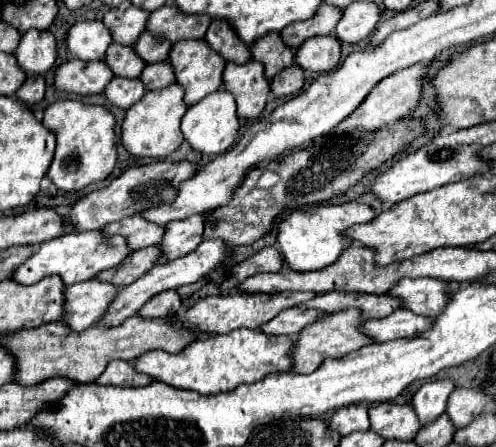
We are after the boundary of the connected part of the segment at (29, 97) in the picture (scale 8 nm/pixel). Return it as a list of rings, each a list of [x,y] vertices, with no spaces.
[[[28,75],[24,85],[16,91],[16,97],[26,105],[34,105],[44,99],[44,91],[46,91],[44,77],[42,75]]]

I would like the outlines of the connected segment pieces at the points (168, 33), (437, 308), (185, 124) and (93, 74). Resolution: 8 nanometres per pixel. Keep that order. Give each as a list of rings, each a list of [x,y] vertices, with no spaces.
[[[166,3],[164,7],[156,9],[154,13],[150,13],[146,31],[164,37],[172,43],[180,41],[180,39],[196,39],[196,37],[204,37],[208,25],[210,25],[210,17],[204,15],[186,15],[180,13],[180,9],[176,9],[174,3]]]
[[[404,279],[398,281],[386,295],[402,301],[402,309],[410,309],[416,315],[436,317],[448,303],[446,281],[442,279]]]
[[[220,89],[208,97],[204,97],[204,101],[198,101],[196,105],[192,105],[186,115],[182,117],[182,133],[184,139],[202,153],[222,153],[228,147],[232,147],[236,143],[238,137],[238,129],[240,129],[240,119],[236,113],[236,99],[232,97],[232,93],[226,93],[226,89]]]
[[[72,59],[58,67],[56,87],[76,95],[94,95],[102,93],[114,73],[104,61],[80,61]]]

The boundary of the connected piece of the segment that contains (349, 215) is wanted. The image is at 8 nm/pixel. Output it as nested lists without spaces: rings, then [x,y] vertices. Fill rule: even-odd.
[[[348,201],[342,205],[322,205],[322,207],[310,207],[310,209],[300,209],[292,211],[278,227],[276,243],[280,249],[280,255],[286,263],[288,269],[292,271],[316,271],[332,265],[336,257],[352,243],[350,239],[344,239],[344,231],[356,223],[368,223],[376,217],[370,205],[358,203],[358,201]]]

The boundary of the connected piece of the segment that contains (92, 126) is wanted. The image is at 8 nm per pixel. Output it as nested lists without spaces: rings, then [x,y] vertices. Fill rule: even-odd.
[[[62,99],[44,111],[44,127],[56,133],[56,155],[48,177],[58,189],[78,191],[90,183],[104,181],[116,167],[116,117],[104,105],[82,103],[76,99]]]

